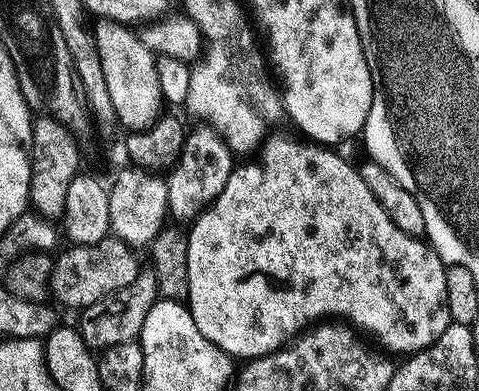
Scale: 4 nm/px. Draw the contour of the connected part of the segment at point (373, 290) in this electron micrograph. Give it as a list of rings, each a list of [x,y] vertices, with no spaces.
[[[293,138],[272,140],[262,149],[263,163],[260,166],[243,166],[240,170],[239,167],[232,169],[223,190],[186,231],[187,249],[193,253],[189,264],[189,292],[185,302],[197,328],[201,328],[201,336],[205,336],[205,340],[231,355],[232,359],[263,358],[266,354],[284,349],[292,339],[304,333],[312,324],[320,320],[334,319],[331,317],[336,314],[339,317],[336,319],[348,318],[352,327],[360,326],[361,329],[368,330],[385,349],[392,350],[395,354],[403,354],[399,356],[410,356],[434,344],[441,332],[445,332],[445,328],[452,323],[446,298],[448,267],[434,248],[420,237],[407,235],[395,227],[379,199],[373,196],[373,192],[359,175],[358,169],[354,165],[351,167],[341,155],[334,154],[331,151],[334,149],[323,144],[310,144],[305,140],[297,142]]]

